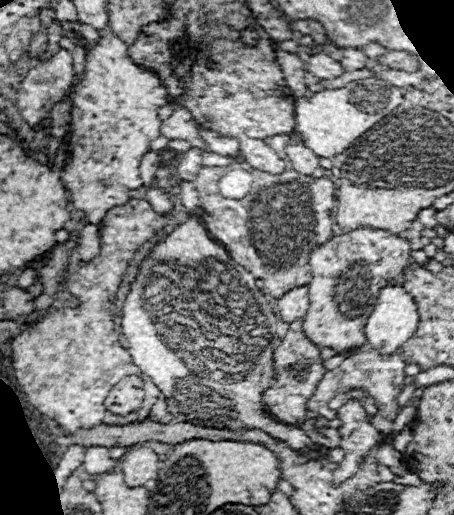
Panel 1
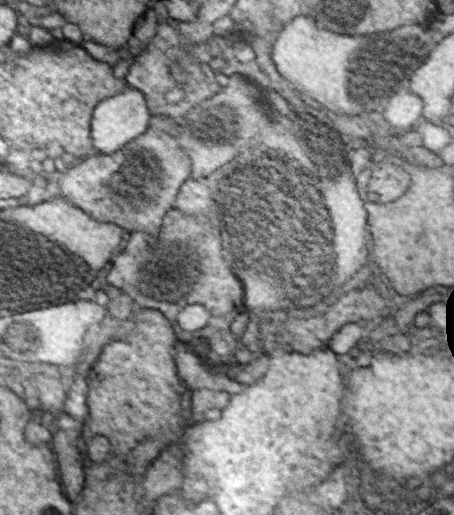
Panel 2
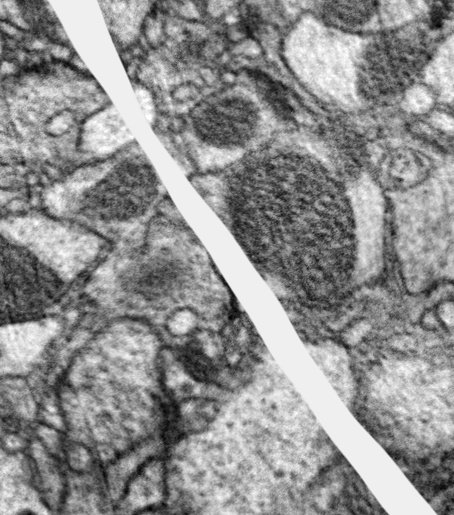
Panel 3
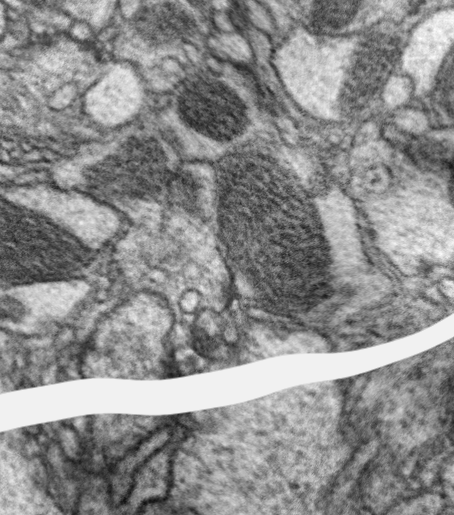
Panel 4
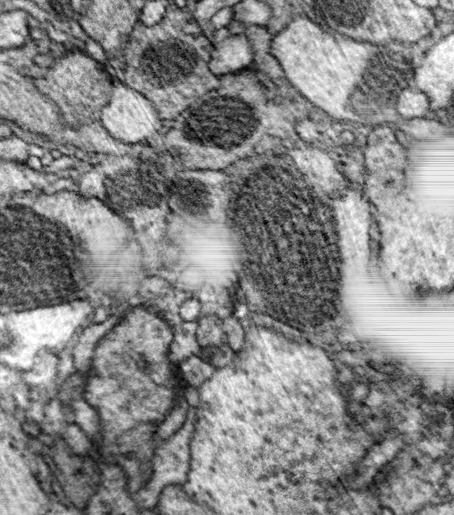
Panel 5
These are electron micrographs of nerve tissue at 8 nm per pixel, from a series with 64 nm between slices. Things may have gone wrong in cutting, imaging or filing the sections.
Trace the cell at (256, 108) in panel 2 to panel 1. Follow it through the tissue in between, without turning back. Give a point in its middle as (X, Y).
(298, 371)

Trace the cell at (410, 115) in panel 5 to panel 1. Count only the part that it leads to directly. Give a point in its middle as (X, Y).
(140, 463)

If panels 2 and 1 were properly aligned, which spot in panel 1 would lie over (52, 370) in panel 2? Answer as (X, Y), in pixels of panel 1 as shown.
(328, 83)

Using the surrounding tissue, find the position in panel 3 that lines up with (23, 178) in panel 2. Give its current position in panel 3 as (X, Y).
(6, 190)

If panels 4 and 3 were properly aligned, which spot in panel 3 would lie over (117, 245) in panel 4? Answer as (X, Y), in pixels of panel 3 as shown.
(92, 275)

